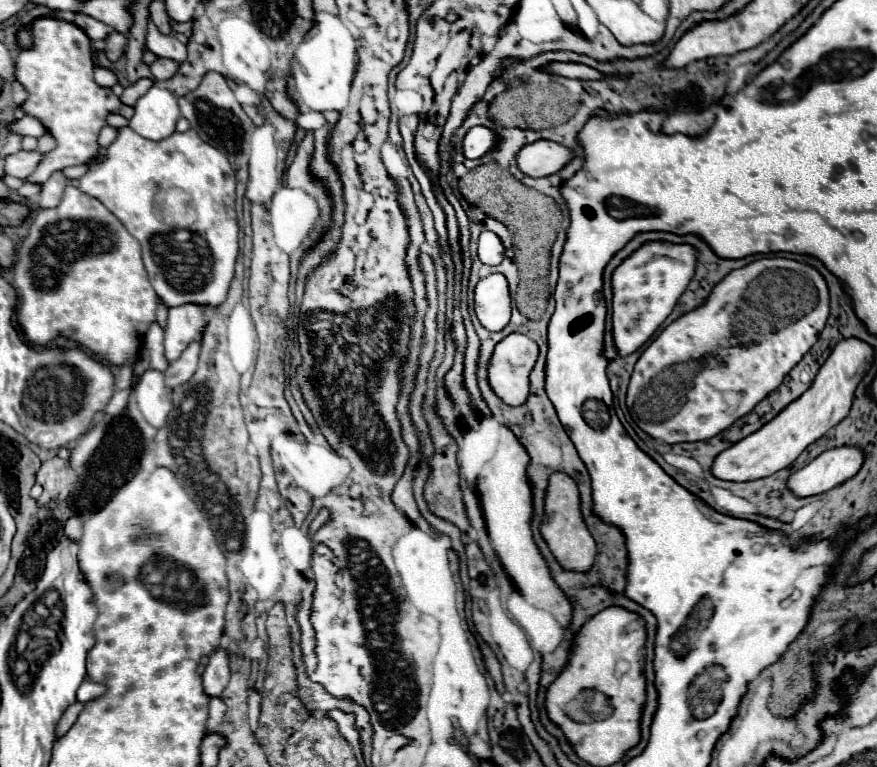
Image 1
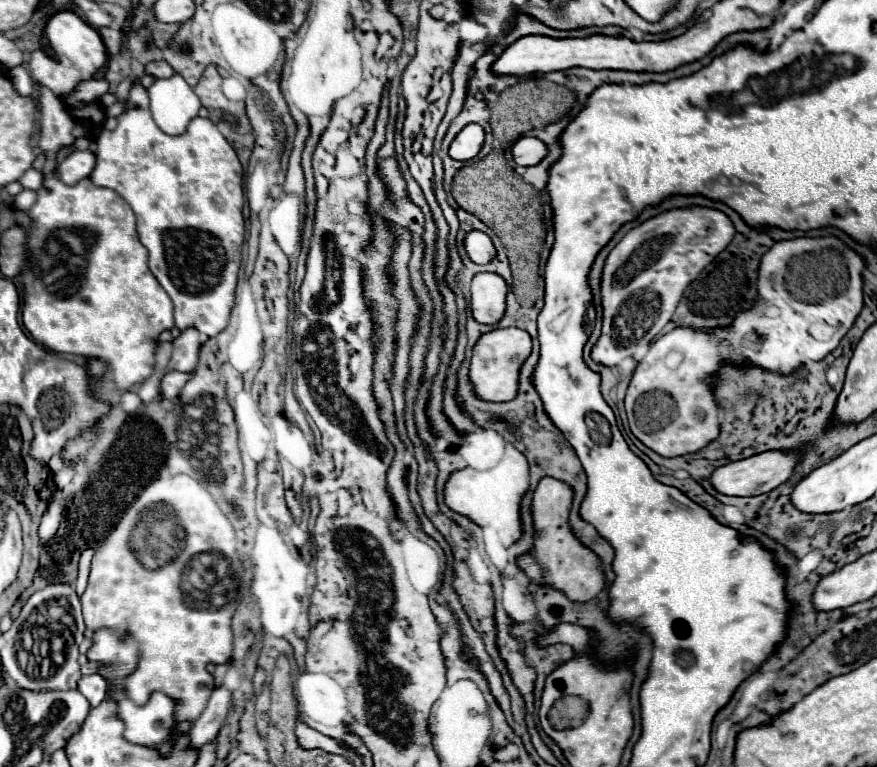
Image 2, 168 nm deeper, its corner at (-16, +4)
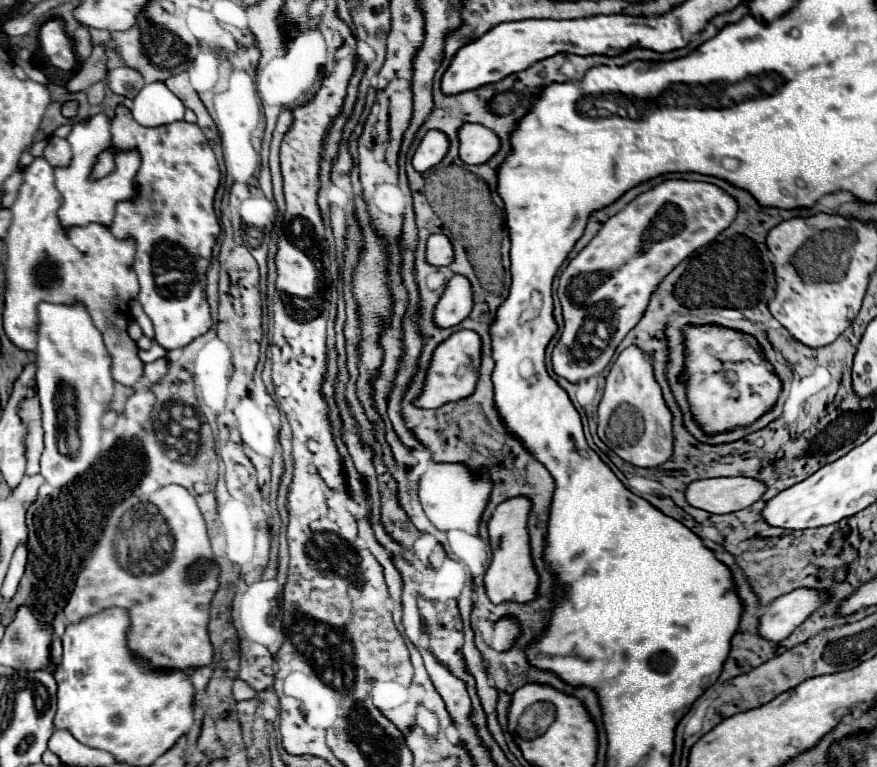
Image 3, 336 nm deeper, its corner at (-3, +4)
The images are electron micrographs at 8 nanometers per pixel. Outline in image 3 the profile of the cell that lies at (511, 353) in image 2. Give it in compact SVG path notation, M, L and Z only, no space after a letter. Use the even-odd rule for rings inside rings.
M471 330L453 332L447 340L443 340L431 356L425 382L423 382L423 390L413 400L413 406L439 408L441 404L455 402L459 398L467 398L469 394L473 394L475 382L477 382L477 368L479 368L479 350L481 350L481 340Z

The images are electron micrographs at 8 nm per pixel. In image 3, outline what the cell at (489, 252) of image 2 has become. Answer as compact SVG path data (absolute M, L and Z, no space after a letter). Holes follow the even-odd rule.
M431 234L425 246L425 262L431 266L447 266L453 260L453 246L445 234Z

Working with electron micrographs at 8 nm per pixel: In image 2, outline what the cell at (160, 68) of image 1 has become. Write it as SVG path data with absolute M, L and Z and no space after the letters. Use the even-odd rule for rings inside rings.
M160 60L160 62L150 62L150 64L146 66L146 72L148 72L148 74L154 74L156 78L170 78L170 76L174 76L172 66L168 66L168 62L164 62L164 60Z

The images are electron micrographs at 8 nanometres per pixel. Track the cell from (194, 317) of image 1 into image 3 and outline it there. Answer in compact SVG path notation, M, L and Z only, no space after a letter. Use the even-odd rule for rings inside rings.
M165 358L155 360L155 362L151 362L151 364L145 364L145 368L143 368L143 376L145 376L151 384L157 384L165 374L167 374L167 360L165 360Z

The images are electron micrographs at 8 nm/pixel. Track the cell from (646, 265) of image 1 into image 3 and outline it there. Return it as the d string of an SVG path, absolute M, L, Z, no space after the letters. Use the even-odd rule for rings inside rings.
M675 178L659 182L657 186L653 186L653 190L639 194L621 212L611 216L595 234L595 238L567 264L567 268L559 276L557 298L563 310L565 326L561 330L559 342L551 352L553 374L569 382L583 382L601 374L603 368L611 362L619 342L641 320L657 284L691 252L715 240L717 234L731 226L737 212L737 200L719 186Z

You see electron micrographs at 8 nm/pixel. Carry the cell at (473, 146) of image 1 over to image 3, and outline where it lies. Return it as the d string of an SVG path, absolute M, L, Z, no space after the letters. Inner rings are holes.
M429 130L423 140L419 142L413 158L411 158L411 164L417 172L427 172L431 170L433 166L437 166L443 156L447 154L447 148L449 148L449 140L443 132L439 130Z

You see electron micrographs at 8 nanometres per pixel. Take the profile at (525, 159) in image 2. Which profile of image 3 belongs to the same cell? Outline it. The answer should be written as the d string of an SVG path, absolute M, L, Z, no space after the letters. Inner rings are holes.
M465 122L457 130L457 134L459 134L459 160L463 164L483 164L499 148L497 136L481 124Z

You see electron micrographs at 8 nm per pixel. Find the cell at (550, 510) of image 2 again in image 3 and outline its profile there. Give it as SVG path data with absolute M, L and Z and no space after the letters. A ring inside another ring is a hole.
M523 496L509 498L507 502L497 506L497 510L487 522L493 560L485 572L483 586L493 604L503 604L503 602L513 602L513 600L529 602L535 598L539 576L531 564L531 552L529 552L529 536L527 536L529 510L531 510L531 502L527 498Z

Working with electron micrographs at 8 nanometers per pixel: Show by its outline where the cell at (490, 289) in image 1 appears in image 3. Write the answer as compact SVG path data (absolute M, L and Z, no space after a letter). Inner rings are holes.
M457 274L447 282L445 292L441 294L441 298L435 304L433 324L439 328L457 326L469 316L471 306L473 306L471 284L467 278Z

